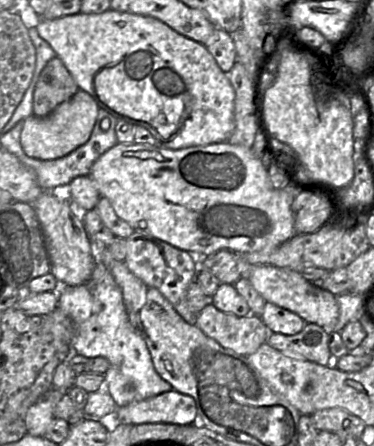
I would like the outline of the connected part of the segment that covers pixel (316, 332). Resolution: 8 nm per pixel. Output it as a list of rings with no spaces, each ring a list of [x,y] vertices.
[[[306,323],[295,335],[270,333],[266,341],[271,347],[294,358],[305,359],[322,366],[336,367],[328,346],[328,334],[313,323]]]

